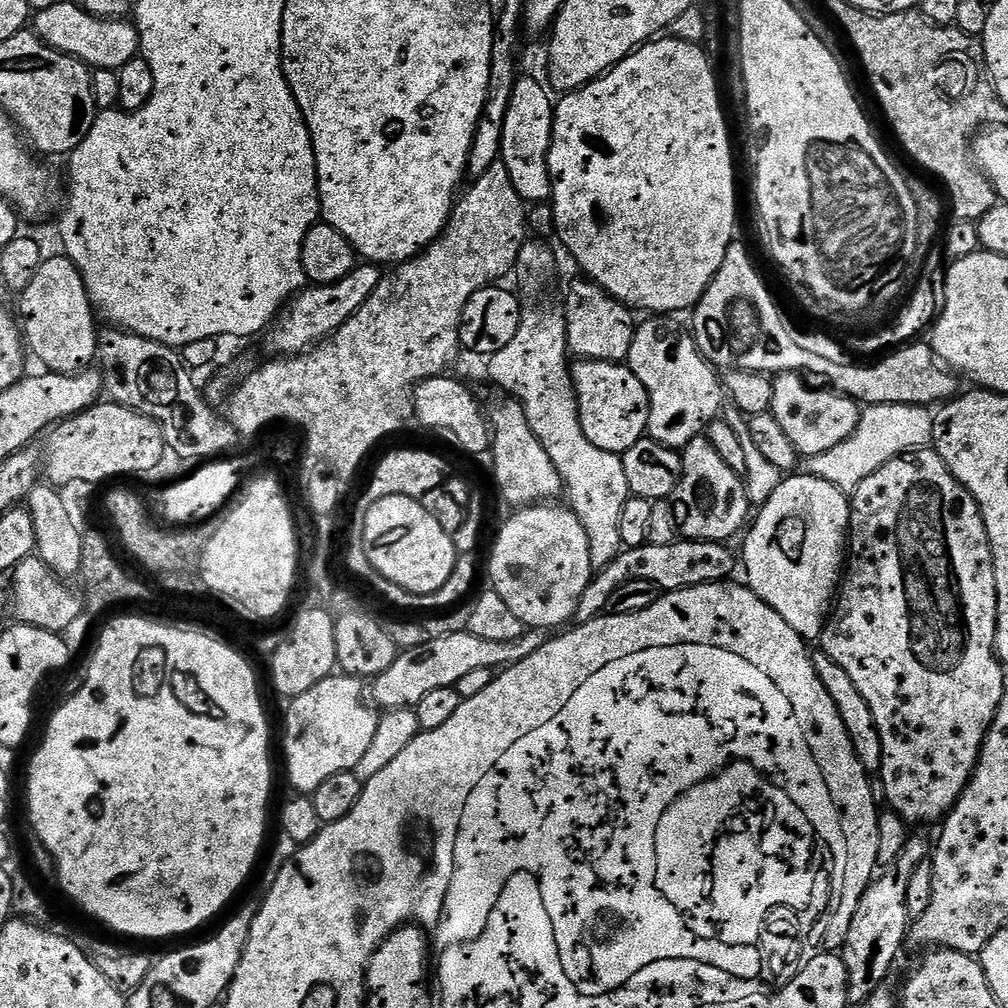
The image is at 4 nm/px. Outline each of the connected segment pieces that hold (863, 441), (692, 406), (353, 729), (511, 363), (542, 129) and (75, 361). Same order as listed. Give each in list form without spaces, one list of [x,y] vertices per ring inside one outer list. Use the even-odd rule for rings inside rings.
[[[869,404],[861,411],[858,426],[846,442],[838,442],[834,450],[826,450],[814,457],[814,474],[838,490],[851,494],[870,478],[870,474],[882,470],[886,462],[927,449],[934,434],[932,418],[933,413],[919,404]]]
[[[660,314],[645,320],[648,321],[645,324],[643,321],[636,329],[626,363],[628,369],[638,378],[638,382],[642,382],[642,386],[646,386],[648,391],[650,414],[647,435],[662,446],[683,450],[691,440],[705,435],[708,425],[721,415],[720,407],[724,400],[726,404],[726,392],[722,387],[721,377],[720,380],[716,377],[717,369],[705,360],[696,344],[695,335],[676,321],[679,319]]]
[[[331,674],[307,693],[291,699],[286,714],[284,750],[295,793],[310,796],[332,774],[355,771],[374,738],[379,713],[362,707],[366,688],[359,677]]]
[[[536,304],[523,309],[518,334],[514,334],[506,350],[498,350],[487,361],[488,376],[500,388],[505,388],[509,397],[519,400],[524,408],[534,438],[542,442],[554,470],[564,483],[567,503],[573,514],[582,522],[586,538],[590,542],[590,562],[593,569],[610,566],[624,548],[621,533],[622,506],[626,506],[628,483],[624,461],[615,452],[602,450],[586,438],[582,430],[580,406],[576,388],[572,384],[568,335],[563,311],[543,308]]]
[[[519,77],[516,81],[511,100],[508,103],[506,122],[503,124],[502,142],[500,143],[500,162],[506,166],[507,174],[514,185],[514,190],[525,203],[549,201],[552,195],[552,179],[549,176],[548,154],[553,136],[553,118],[555,116],[554,100],[551,100],[549,89],[534,78]]]
[[[57,254],[45,258],[42,266],[38,266],[38,274],[34,274],[30,286],[19,293],[18,300],[18,316],[22,321],[27,351],[31,355],[33,352],[45,364],[43,367],[47,371],[70,376],[85,371],[91,365],[88,363],[97,359],[98,316],[92,299],[88,297],[82,274],[67,256]]]

